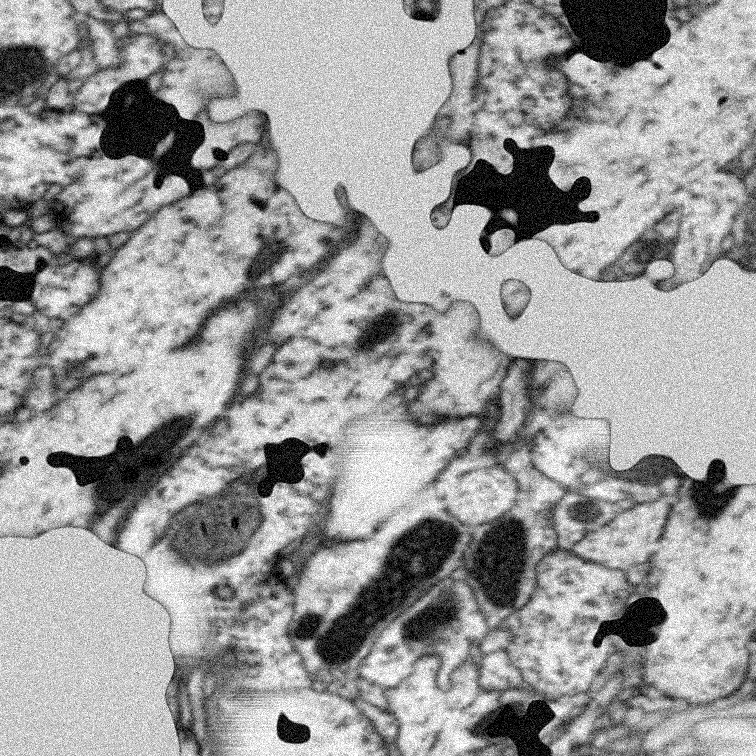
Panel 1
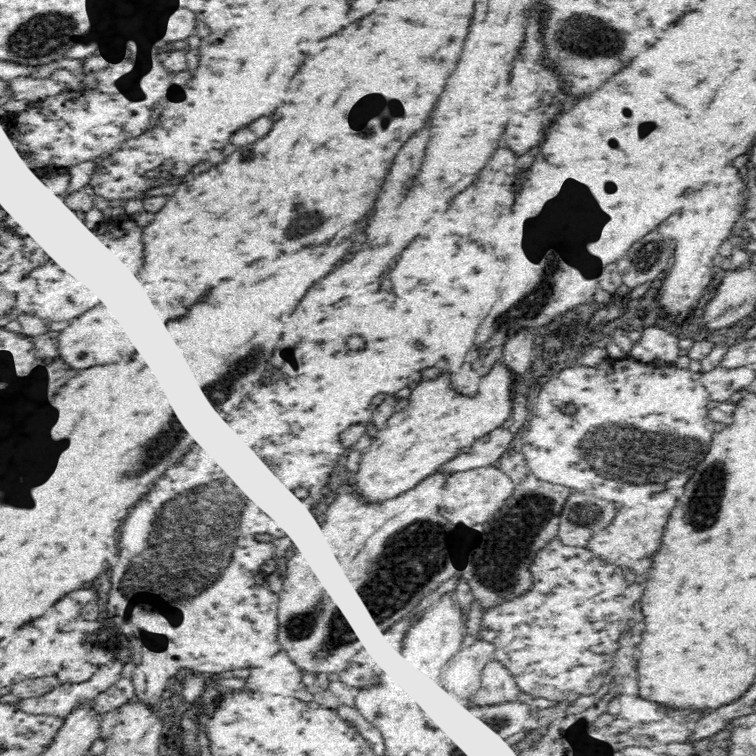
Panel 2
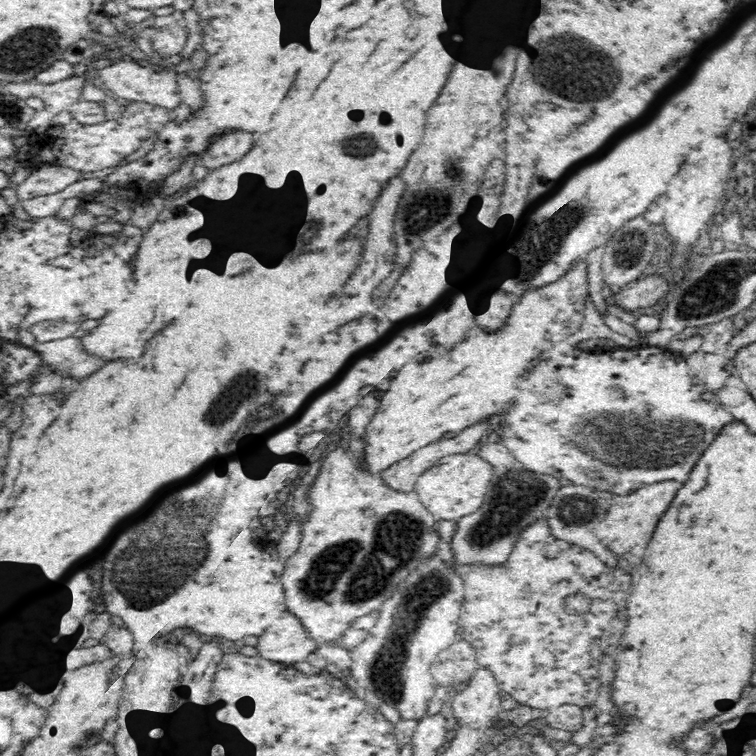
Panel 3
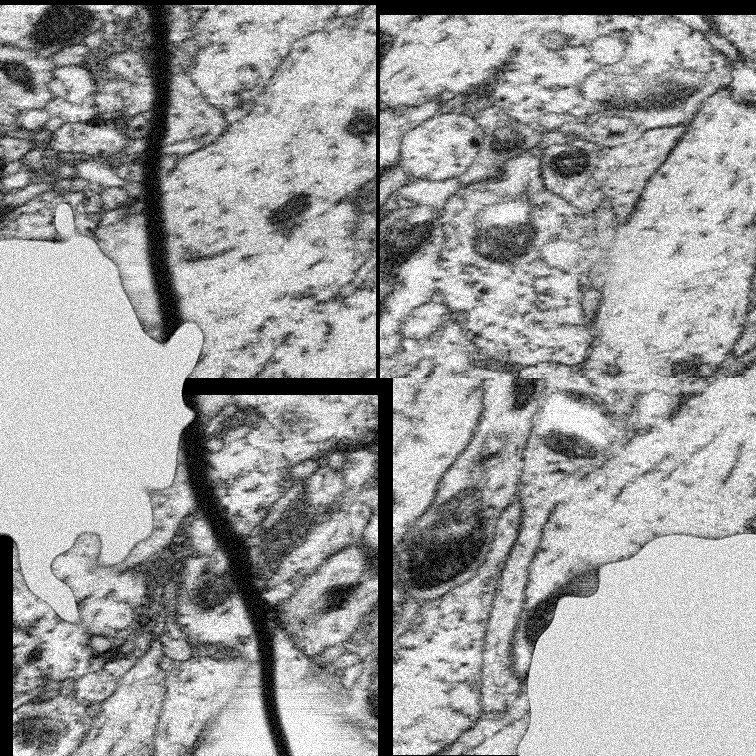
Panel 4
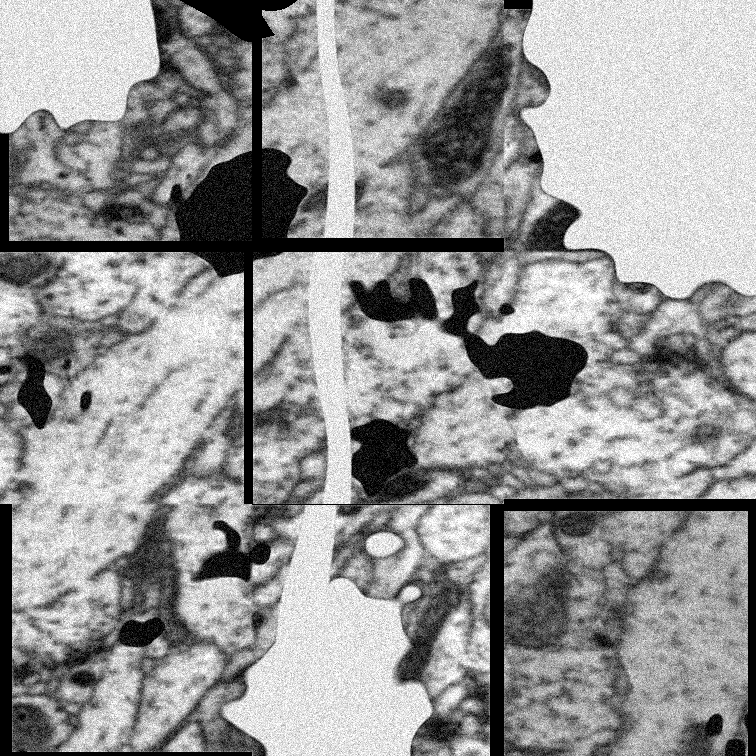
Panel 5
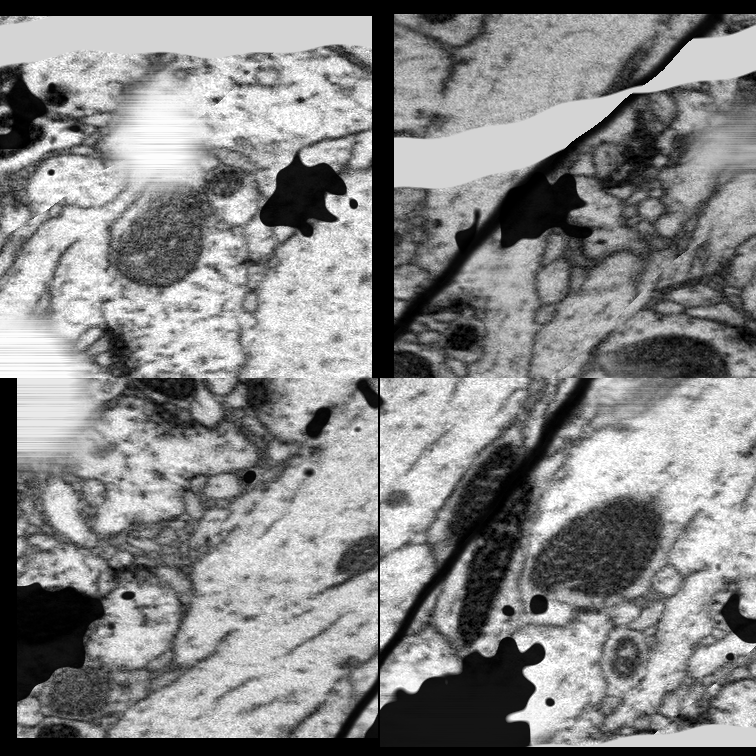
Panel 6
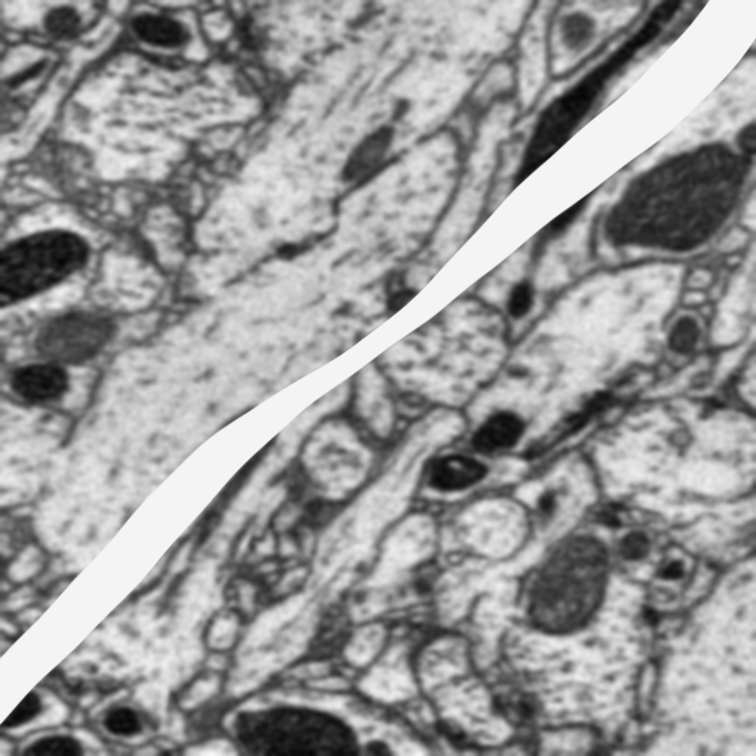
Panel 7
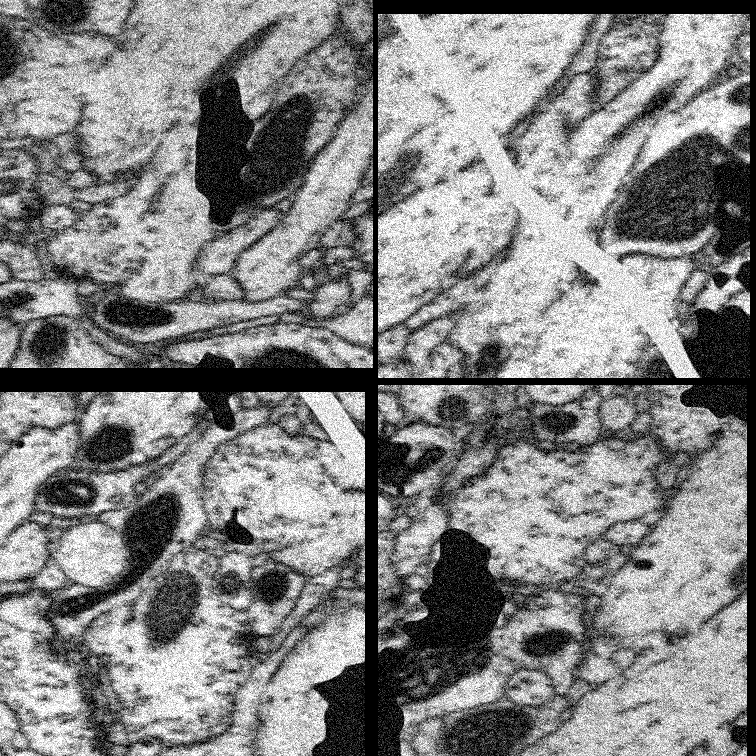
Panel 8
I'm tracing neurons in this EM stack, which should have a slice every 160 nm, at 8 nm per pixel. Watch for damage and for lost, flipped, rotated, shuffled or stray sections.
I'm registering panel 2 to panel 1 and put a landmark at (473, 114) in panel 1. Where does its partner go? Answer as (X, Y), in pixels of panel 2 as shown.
(500, 92)

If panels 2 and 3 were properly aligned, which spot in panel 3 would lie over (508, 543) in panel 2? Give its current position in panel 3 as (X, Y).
(496, 534)

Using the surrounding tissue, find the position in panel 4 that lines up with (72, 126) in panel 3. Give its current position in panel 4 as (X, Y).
(100, 111)

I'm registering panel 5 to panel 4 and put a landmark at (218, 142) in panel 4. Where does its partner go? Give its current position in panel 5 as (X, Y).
(246, 135)

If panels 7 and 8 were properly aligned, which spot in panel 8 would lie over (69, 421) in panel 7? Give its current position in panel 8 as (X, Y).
(80, 44)

